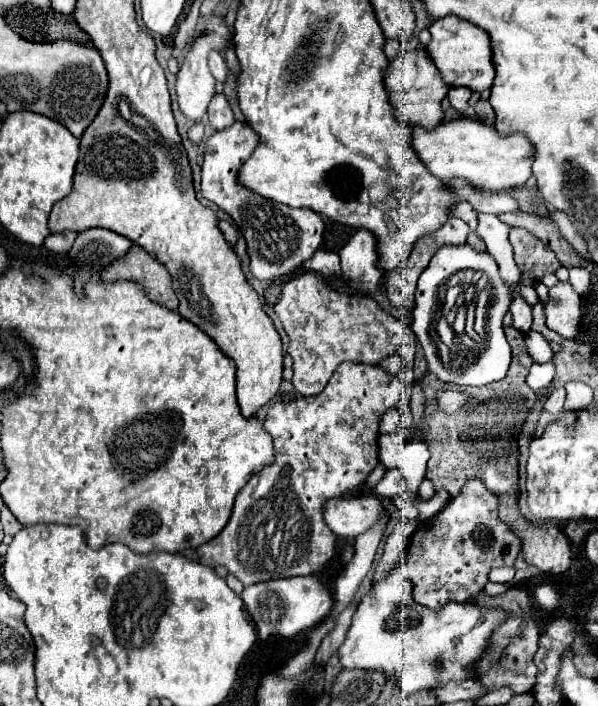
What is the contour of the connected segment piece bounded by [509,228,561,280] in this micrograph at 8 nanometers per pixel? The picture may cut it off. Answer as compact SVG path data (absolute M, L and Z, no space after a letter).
M511 228L509 240L515 250L517 266L521 268L521 272L533 272L535 280L539 280L547 272L557 272L557 268L561 266L555 254L529 230Z

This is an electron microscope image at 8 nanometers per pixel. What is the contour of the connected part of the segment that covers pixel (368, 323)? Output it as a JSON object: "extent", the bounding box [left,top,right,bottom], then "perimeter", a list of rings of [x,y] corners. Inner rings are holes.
{"extent":[275,272,409,396],"perimeter":[[[305,272],[289,280],[281,292],[281,298],[275,304],[275,312],[283,322],[283,328],[289,336],[289,354],[293,358],[293,386],[303,396],[315,396],[323,392],[327,380],[335,372],[341,362],[363,362],[363,364],[379,364],[381,358],[399,352],[401,344],[409,340],[407,328],[389,312],[385,312],[373,298],[361,294],[341,294],[333,290],[325,278],[317,272]]]}

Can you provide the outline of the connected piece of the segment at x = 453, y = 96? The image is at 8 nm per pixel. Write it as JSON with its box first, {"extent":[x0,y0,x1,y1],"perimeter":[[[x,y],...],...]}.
{"extent":[447,86,471,112],"perimeter":[[[459,86],[459,88],[451,88],[449,94],[447,94],[451,106],[453,106],[455,110],[459,110],[459,112],[463,112],[463,110],[467,108],[467,100],[469,100],[469,96],[471,96],[471,90],[469,90],[469,88],[463,88],[463,86]]]}

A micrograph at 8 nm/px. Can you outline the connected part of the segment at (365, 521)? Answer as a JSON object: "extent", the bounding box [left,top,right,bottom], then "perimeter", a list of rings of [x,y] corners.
{"extent":[323,494,381,540],"perimeter":[[[353,494],[331,498],[323,504],[323,520],[329,528],[347,540],[355,540],[371,528],[381,516],[381,504],[371,494]]]}

